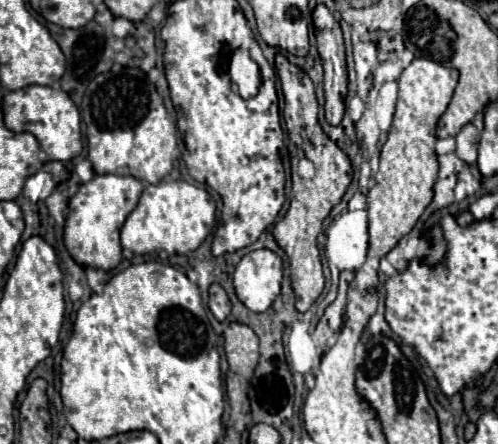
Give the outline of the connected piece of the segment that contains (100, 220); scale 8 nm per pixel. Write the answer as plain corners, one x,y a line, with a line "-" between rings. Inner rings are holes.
110,173
94,175
92,181
80,185
78,193
70,199
70,211
68,211
68,219
66,219
66,227
64,227
64,245
78,265
90,265
94,269
108,271
108,269
114,269
122,261
120,227
122,227
124,219
128,217
128,213
136,207
142,189
144,189
144,183
134,177
122,177
122,175
110,175

